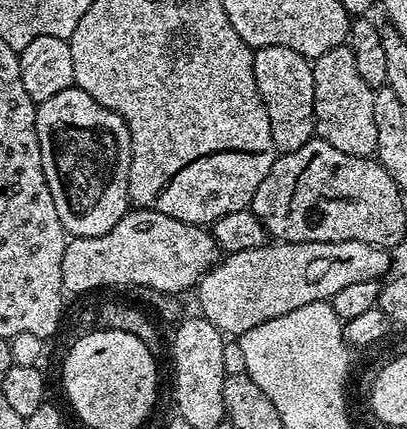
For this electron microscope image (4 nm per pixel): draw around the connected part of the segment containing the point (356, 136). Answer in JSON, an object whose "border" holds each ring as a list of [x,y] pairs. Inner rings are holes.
{"border":[[[344,45],[329,49],[329,53],[321,53],[321,57],[313,60],[311,68],[316,136],[329,141],[333,149],[341,149],[341,153],[374,156],[378,149],[374,116],[376,92],[361,78],[351,48]]]}

